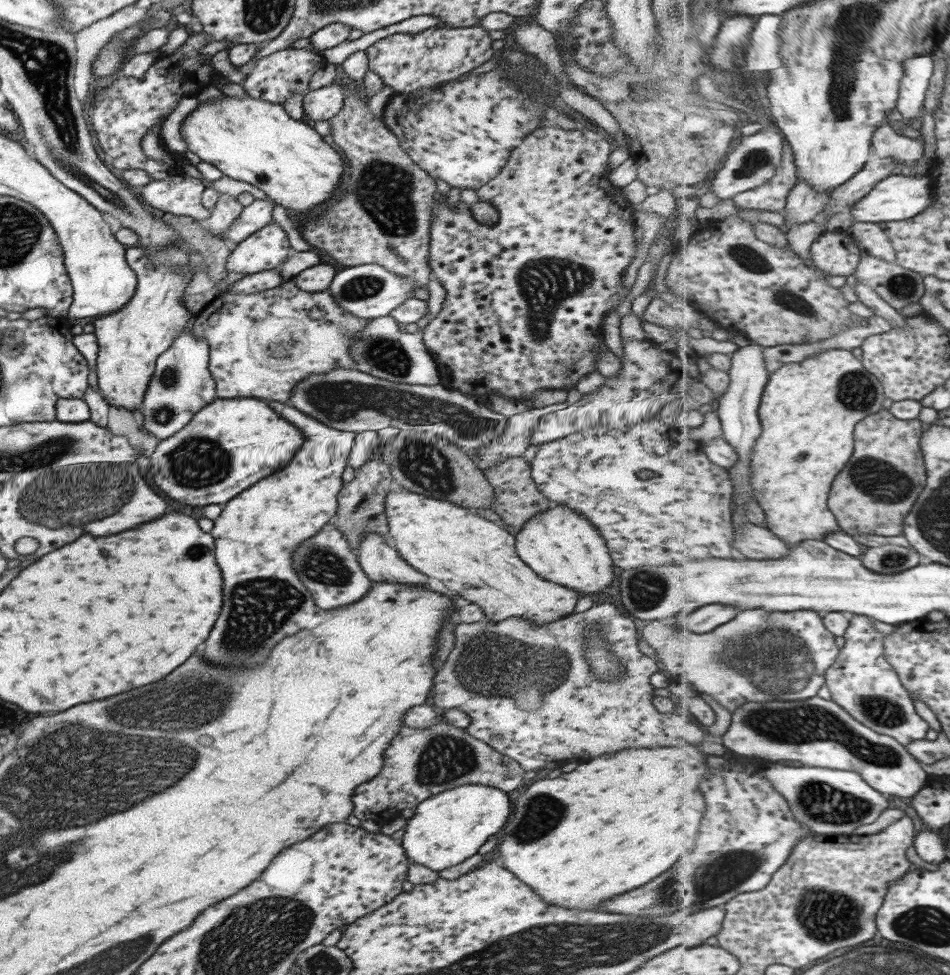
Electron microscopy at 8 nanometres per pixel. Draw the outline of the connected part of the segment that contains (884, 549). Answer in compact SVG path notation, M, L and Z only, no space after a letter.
M885 546L865 547L863 564L879 574L899 574L919 566L919 552L913 547Z

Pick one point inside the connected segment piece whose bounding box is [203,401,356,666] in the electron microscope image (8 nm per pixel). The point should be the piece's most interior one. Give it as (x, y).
(255, 532)

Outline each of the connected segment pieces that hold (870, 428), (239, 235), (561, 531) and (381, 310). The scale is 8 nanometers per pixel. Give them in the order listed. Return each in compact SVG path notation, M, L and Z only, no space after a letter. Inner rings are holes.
M888 410L867 416L855 430L855 460L835 480L831 510L839 516L840 527L849 535L904 535L906 518L927 486L926 458L922 451L923 422L901 420ZM895 478L895 480L893 480ZM873 492L895 492L877 496Z
M253 199L251 204L242 207L230 228L223 233L223 239L227 238L236 244L245 240L250 234L272 222L271 210L273 210L271 201Z
M552 504L543 512L528 518L514 537L515 554L539 578L575 592L595 594L613 580L611 560L603 538L580 514L562 504Z
M375 264L346 267L333 275L327 293L333 297L337 306L345 312L351 312L353 317L361 319L373 319L381 316L389 316L389 311L401 304L407 298L415 298L424 295L415 287L413 281L403 279L403 276L393 275L383 267Z

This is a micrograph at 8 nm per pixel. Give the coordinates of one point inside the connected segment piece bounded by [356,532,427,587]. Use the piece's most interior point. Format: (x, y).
(381, 563)

